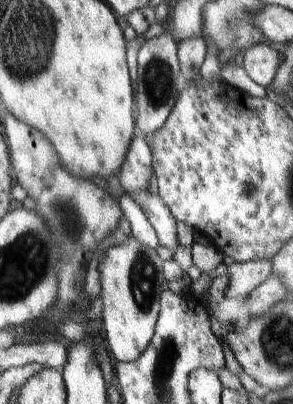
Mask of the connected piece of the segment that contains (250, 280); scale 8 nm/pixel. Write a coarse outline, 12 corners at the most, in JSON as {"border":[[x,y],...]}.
{"border":[[271,261],[230,264],[226,298],[248,297],[273,272]]}

